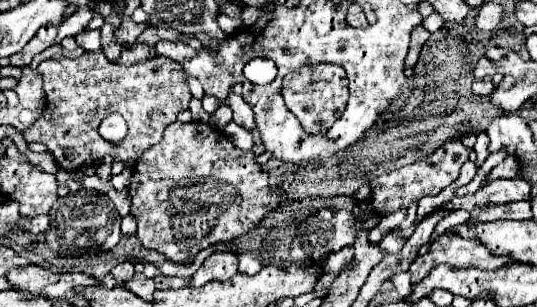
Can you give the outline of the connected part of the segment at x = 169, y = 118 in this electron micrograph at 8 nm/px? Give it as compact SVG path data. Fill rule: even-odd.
M84 52L74 60L66 56L48 58L40 62L36 72L44 80L46 108L22 136L26 142L46 144L58 166L70 172L76 172L82 166L96 166L104 156L120 158L122 162L128 162L130 158L138 160L148 146L160 142L164 128L176 122L176 116L182 110L188 110L192 100L180 64L162 56L126 68L108 62L102 52ZM112 112L122 114L128 122L128 136L120 146L106 144L98 134L100 122Z

